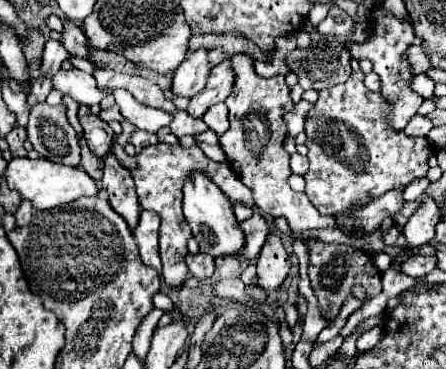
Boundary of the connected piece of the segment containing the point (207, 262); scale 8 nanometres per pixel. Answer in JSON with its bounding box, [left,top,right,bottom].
[185,253,215,279]

